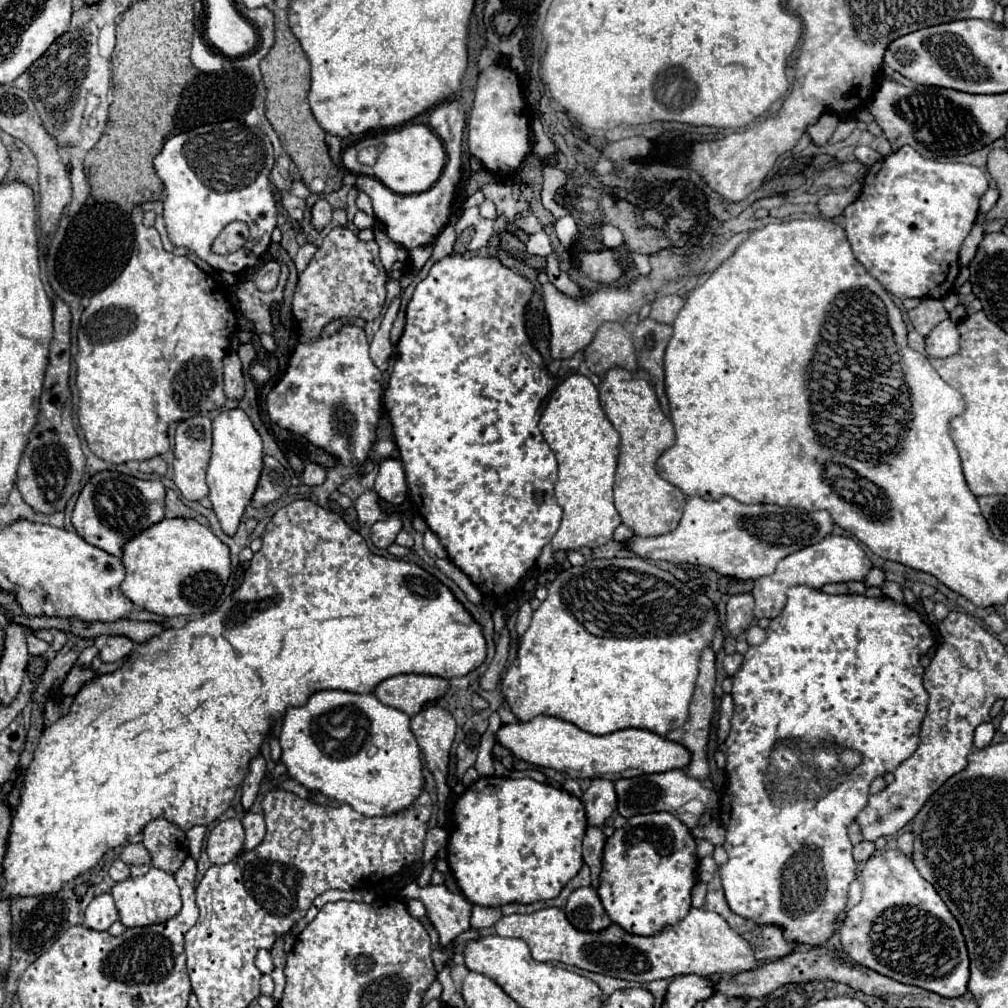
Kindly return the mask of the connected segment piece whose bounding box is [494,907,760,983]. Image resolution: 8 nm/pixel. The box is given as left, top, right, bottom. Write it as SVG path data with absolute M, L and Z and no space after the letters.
M546 907L530 915L508 915L496 925L500 937L524 939L536 961L558 961L574 965L578 969L604 973L616 979L648 983L656 979L672 979L678 975L696 973L710 975L736 975L748 969L756 969L760 963L754 959L752 947L728 923L712 911L690 909L690 913L676 925L664 927L660 933L644 937L632 935L618 925L610 925L600 933L584 933L570 925L564 909Z

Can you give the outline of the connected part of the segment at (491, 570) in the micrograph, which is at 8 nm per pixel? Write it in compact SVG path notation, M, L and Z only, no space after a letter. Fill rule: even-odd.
M448 255L442 261L438 261L428 277L418 283L408 309L406 309L406 329L398 341L398 361L394 363L394 371L388 379L388 389L384 393L384 405L390 411L390 419L394 425L394 435L396 435L396 445L402 457L402 465L406 471L406 481L410 489L410 497L420 513L420 517L426 521L426 525L438 535L440 543L446 547L450 561L460 567L472 583L482 591L486 597L494 597L494 601L502 601L506 593L514 591L520 581L528 575L528 571L534 567L540 551L544 545L550 543L554 533L560 527L562 521L562 509L556 503L554 497L554 481L556 481L556 471L558 463L544 441L540 429L538 429L538 419L540 419L540 407L550 389L556 385L556 379L548 375L544 367L540 367L536 361L542 361L540 353L534 351L534 347L528 341L528 335L524 331L524 307L532 297L532 283L496 259L490 257L460 257L460 255ZM536 493L544 493L544 499L538 503Z

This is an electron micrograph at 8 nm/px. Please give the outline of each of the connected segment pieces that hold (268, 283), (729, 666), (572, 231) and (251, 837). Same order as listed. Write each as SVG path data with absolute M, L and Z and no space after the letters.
M268 261L254 273L252 281L260 291L272 291L278 285L278 277L280 277L280 263Z
M732 653L732 655L726 655L724 657L724 663L722 663L722 667L724 667L724 671L726 671L726 675L734 675L736 671L738 671L738 667L742 665L742 655L740 653Z
M566 215L566 217L558 219L556 225L554 225L554 229L556 229L556 235L558 235L558 239L560 239L560 243L562 243L564 247L568 247L568 245L574 241L576 233L578 233L576 219L574 219L572 215Z
M246 813L242 817L242 825L244 825L244 831L246 831L246 843L244 843L244 849L250 851L254 849L262 839L264 839L264 833L266 833L266 825L264 825L264 815L262 813Z

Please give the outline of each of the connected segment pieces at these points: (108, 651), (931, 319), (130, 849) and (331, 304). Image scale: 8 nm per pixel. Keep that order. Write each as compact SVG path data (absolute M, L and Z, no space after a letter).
M112 635L108 639L108 643L100 649L100 657L102 661L120 661L124 657L128 657L128 653L132 653L134 649L134 641L124 637L124 635Z
M926 299L926 301L922 301L916 309L908 311L908 317L910 317L914 329L916 329L922 337L928 337L928 333L930 333L938 323L950 319L950 313L944 309L942 301Z
M142 843L138 845L126 845L120 853L120 859L126 863L126 865L144 865L144 863L150 863L150 855L146 851L146 847Z
M346 227L332 229L310 265L300 273L292 297L292 313L298 321L298 329L310 329L308 337L318 337L334 319L354 317L374 321L386 301L386 281L388 275L380 263L376 241L360 241L358 235Z

